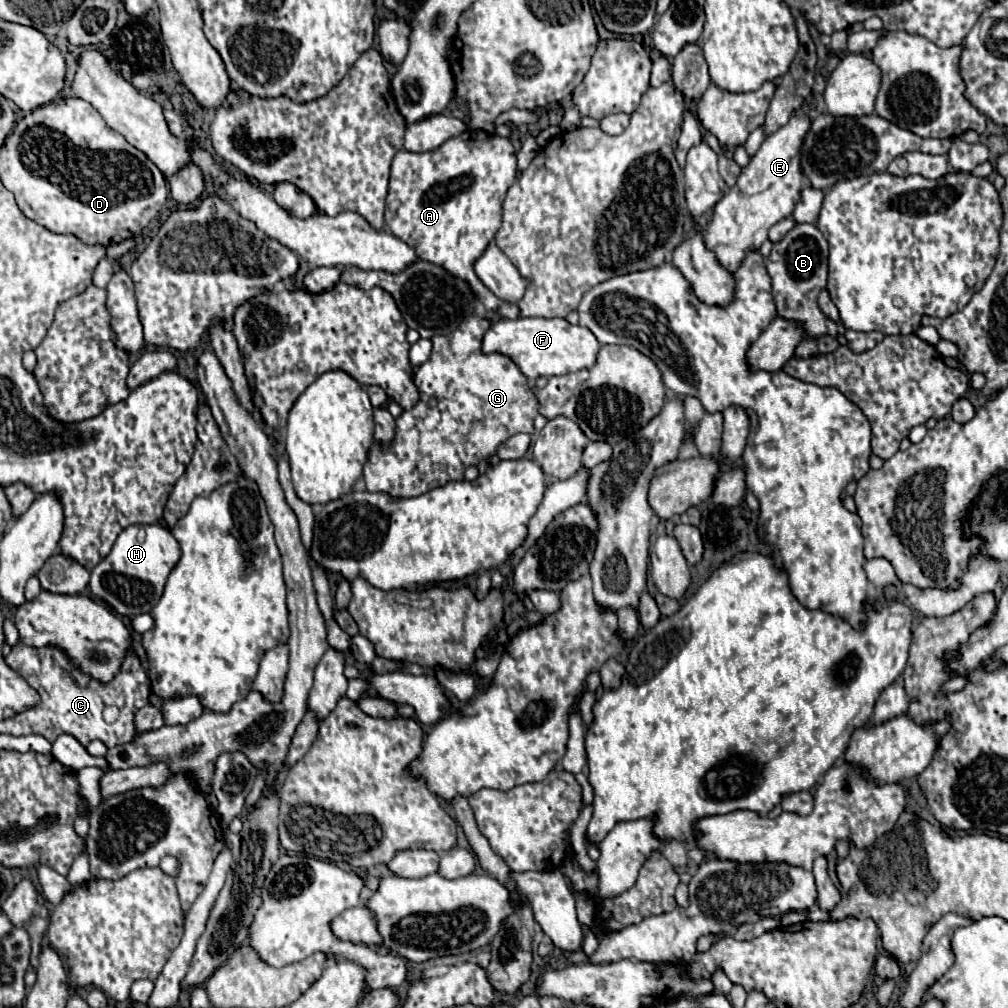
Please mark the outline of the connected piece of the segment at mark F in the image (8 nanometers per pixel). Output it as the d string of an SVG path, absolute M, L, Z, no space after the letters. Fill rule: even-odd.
M503 318L499 322L493 322L483 338L485 354L499 352L513 358L513 362L529 380L591 368L597 362L599 350L601 344L589 328L571 326L565 318Z

